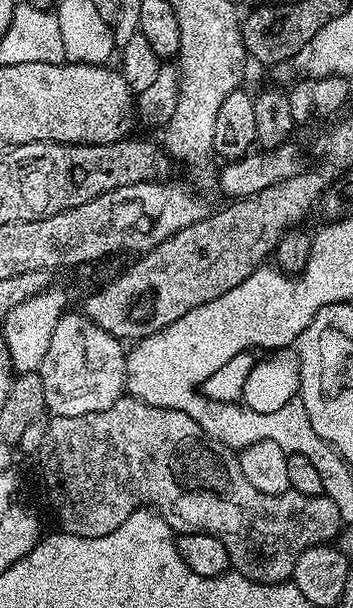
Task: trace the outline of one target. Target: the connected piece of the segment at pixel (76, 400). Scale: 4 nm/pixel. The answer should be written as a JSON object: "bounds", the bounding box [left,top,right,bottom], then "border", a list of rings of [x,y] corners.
{"bounds":[39,312,128,417],"border":[[[65,312],[60,322],[54,329],[49,350],[39,367],[42,379],[44,403],[49,414],[57,417],[81,417],[90,415],[94,411],[106,411],[118,398],[125,396],[126,382],[128,380],[128,358],[126,349],[117,338],[110,336],[102,327],[88,320],[83,312]]]}

